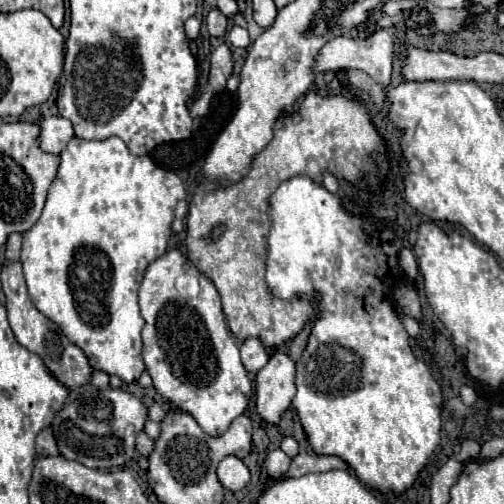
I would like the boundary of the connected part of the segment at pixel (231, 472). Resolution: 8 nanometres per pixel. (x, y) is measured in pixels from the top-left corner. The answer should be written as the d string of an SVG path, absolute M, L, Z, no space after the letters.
M227 456L219 468L217 468L217 476L221 480L221 484L229 490L229 492L237 492L243 490L251 478L249 468L243 464L241 458L237 456Z

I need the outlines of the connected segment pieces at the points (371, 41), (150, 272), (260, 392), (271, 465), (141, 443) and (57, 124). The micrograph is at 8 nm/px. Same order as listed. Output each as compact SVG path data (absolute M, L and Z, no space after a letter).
M377 30L375 34L371 34L367 40L353 40L347 36L337 36L331 42L327 42L319 56L317 56L317 70L319 72L339 72L343 68L359 68L365 70L373 80L377 80L379 84L389 84L391 78L391 66L395 60L395 44L393 44L393 36L387 30Z
M173 248L149 264L139 288L139 306L147 322L143 360L155 390L189 412L209 436L223 434L245 412L253 386L241 364L239 342L225 326L221 298L211 278Z
M273 352L269 362L257 372L255 384L257 384L255 400L257 400L259 416L269 424L277 424L281 414L291 406L291 400L295 396L295 362L285 352Z
M273 450L273 452L269 452L267 458L265 458L265 466L267 466L267 472L269 472L271 476L281 476L281 474L285 474L287 468L289 468L289 464L291 464L291 458L289 458L283 450Z
M141 432L141 434L137 434L137 442L135 442L135 448L141 452L141 456L149 456L151 454L151 450L153 450L153 446L155 446L155 442L145 434L145 432Z
M47 116L37 122L39 126L39 146L49 154L59 154L67 142L73 138L71 122L63 116Z

